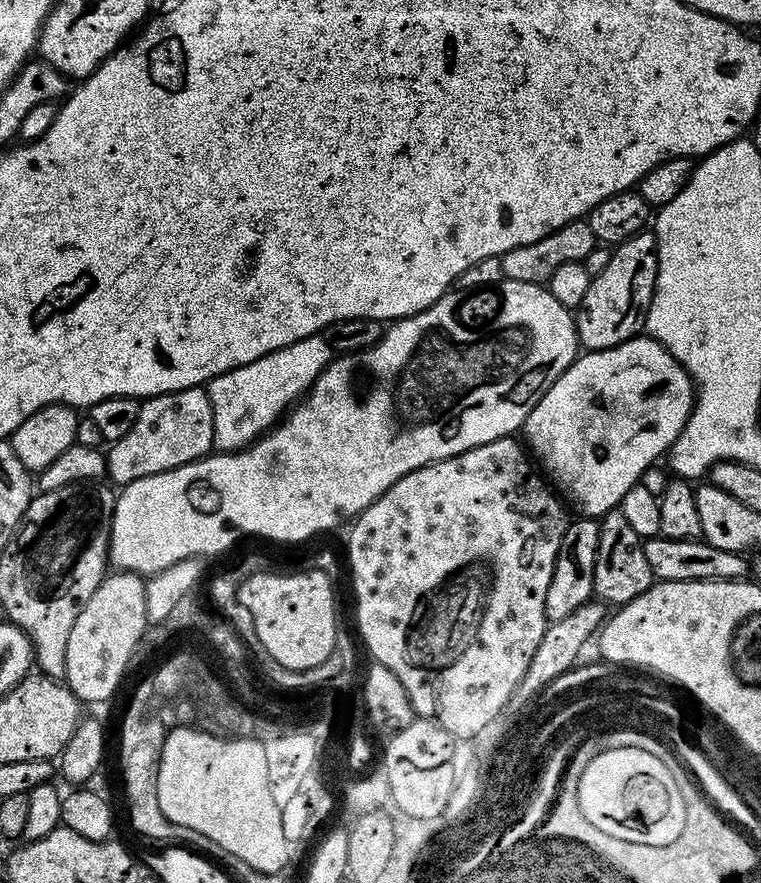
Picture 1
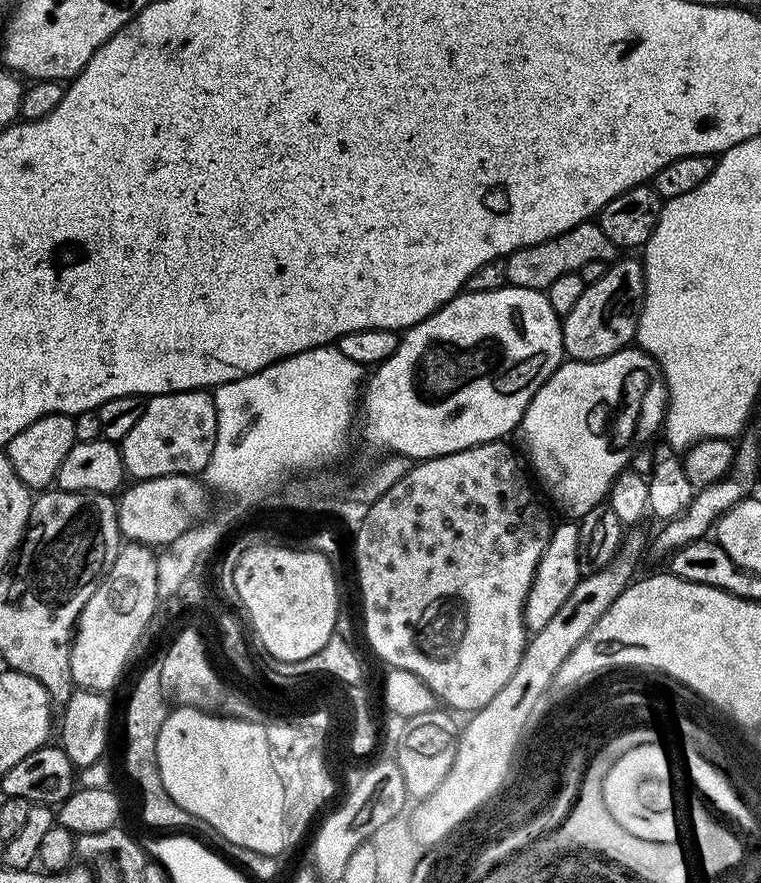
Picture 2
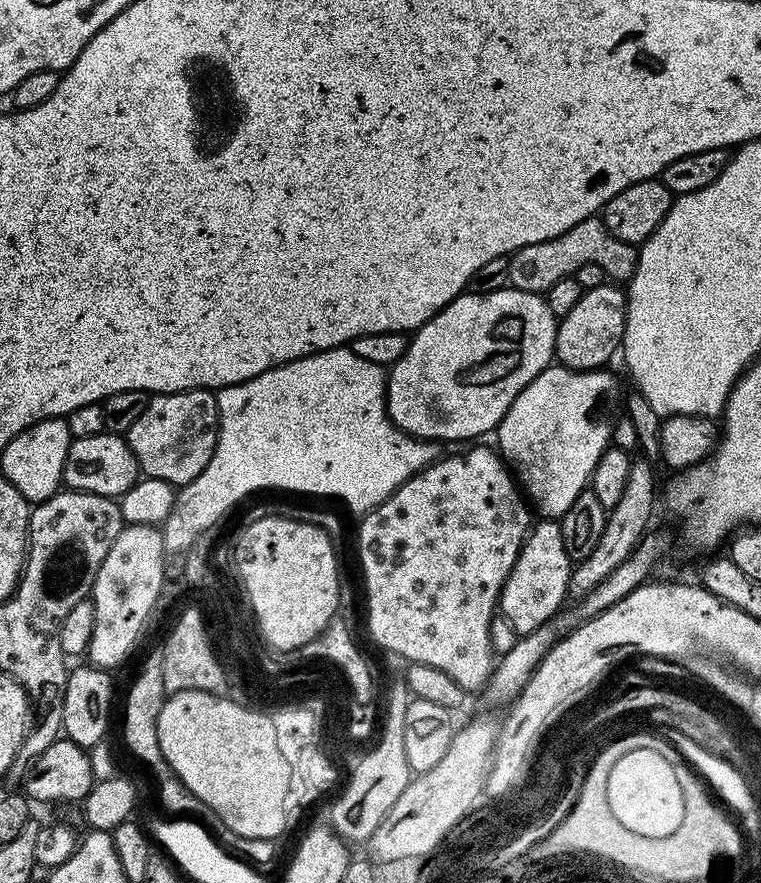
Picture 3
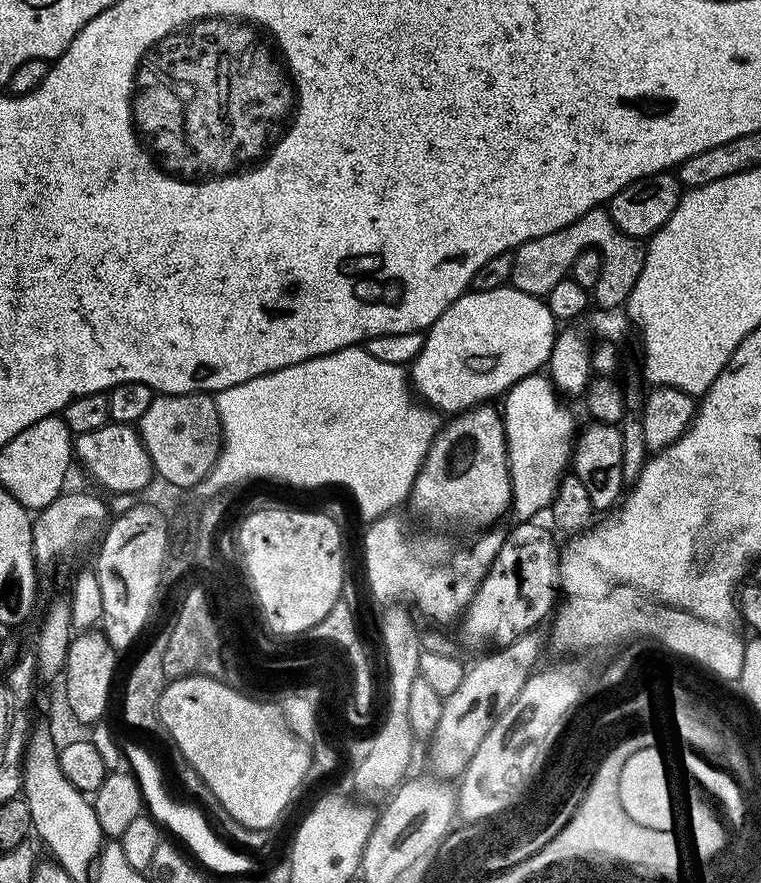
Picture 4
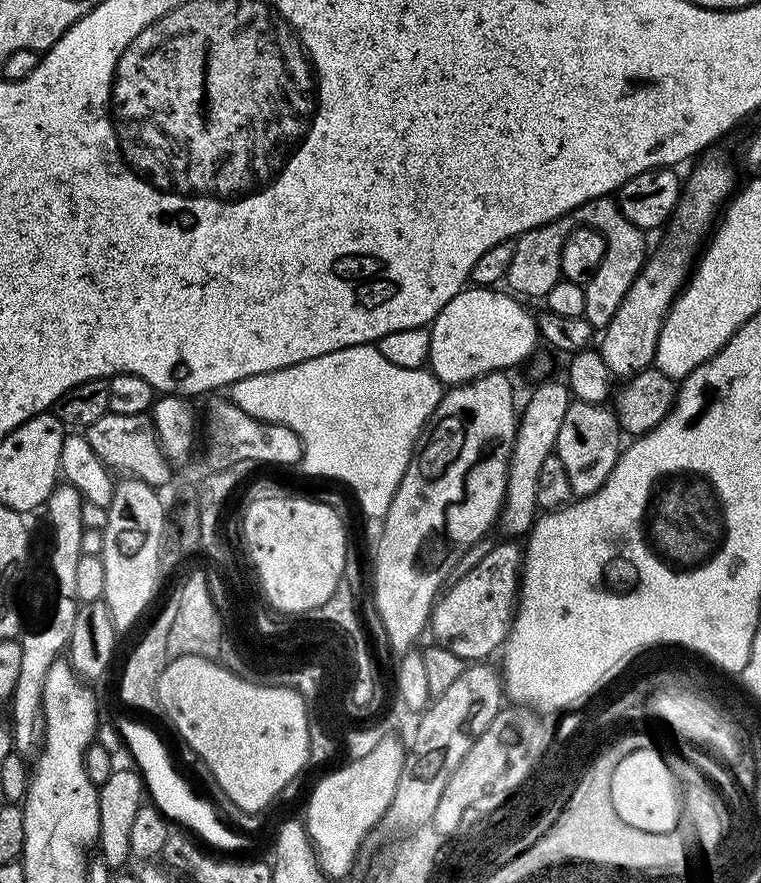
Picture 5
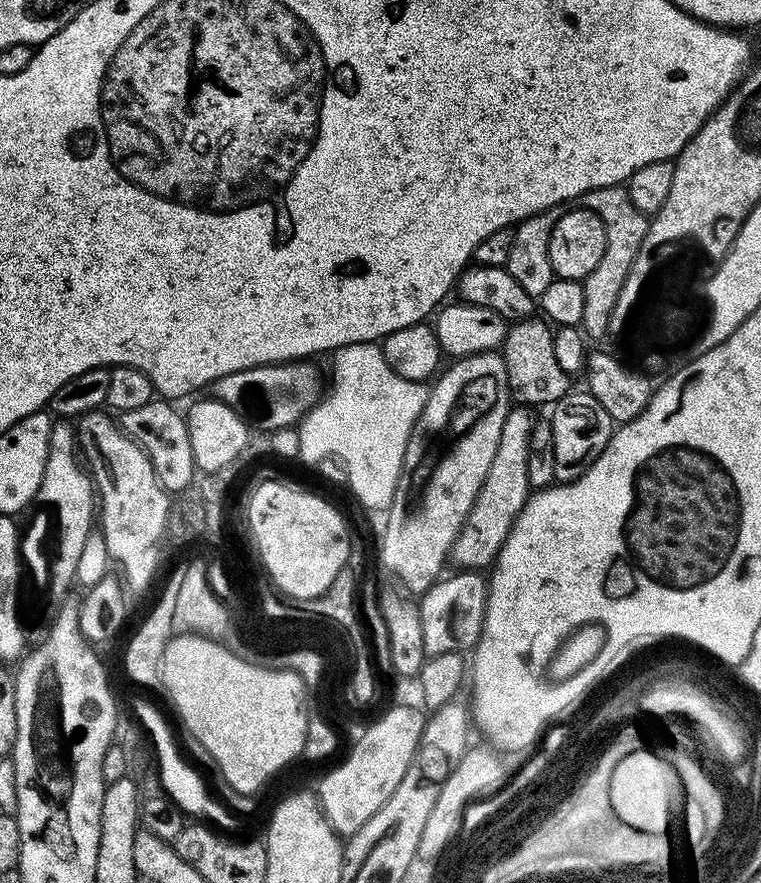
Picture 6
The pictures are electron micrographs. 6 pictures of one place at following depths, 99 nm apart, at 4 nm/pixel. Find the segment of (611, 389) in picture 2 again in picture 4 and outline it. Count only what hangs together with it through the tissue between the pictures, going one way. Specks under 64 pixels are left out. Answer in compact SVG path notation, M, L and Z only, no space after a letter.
M544 374L522 378L502 397L504 438L512 479L510 516L513 521L528 522L539 517L536 515L540 511L548 510L561 480L569 471L578 423L563 402L555 384Z

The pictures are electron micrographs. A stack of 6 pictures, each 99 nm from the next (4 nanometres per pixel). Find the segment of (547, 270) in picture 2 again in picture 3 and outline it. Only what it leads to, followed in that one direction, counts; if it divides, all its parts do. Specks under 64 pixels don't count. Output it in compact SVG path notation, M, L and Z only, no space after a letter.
M603 219L583 220L578 222L578 226L566 230L566 234L558 234L558 238L527 244L512 253L508 257L508 282L511 287L523 292L547 294L554 282L562 282L562 278L575 276L578 266L586 266L586 262L598 262L609 281L627 282L632 279L636 269L637 255L637 245L622 242L622 238L614 238L614 234L610 234L610 230L604 225Z

